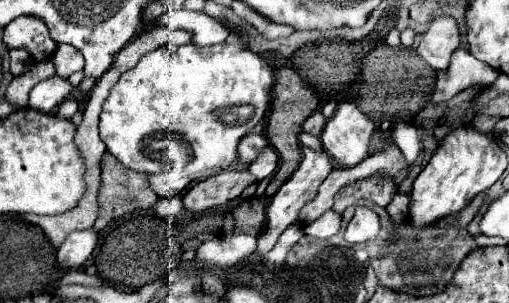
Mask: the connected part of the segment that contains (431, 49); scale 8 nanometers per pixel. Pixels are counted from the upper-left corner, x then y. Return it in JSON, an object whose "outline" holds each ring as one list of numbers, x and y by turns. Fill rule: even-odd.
{"outline":[[438,16,424,34,418,54,434,68,444,70,450,64,450,54,460,46,460,28,452,16]]}

